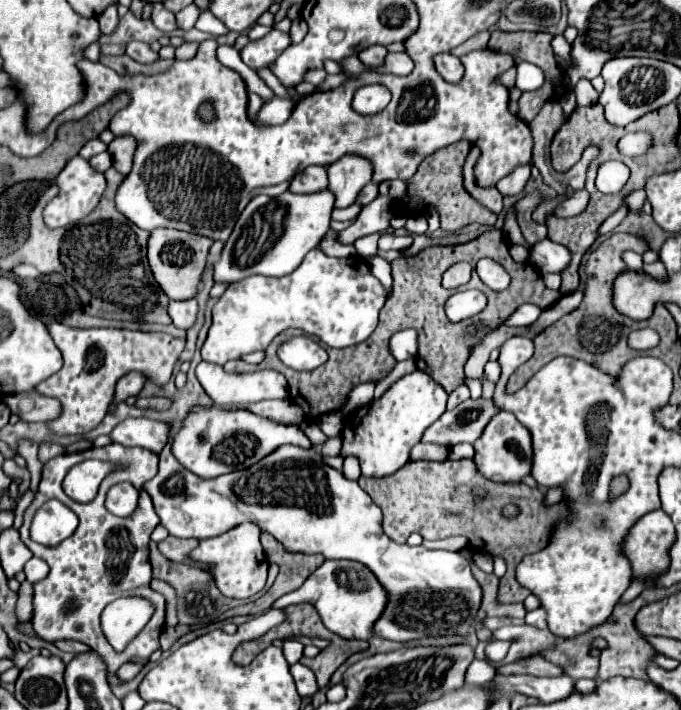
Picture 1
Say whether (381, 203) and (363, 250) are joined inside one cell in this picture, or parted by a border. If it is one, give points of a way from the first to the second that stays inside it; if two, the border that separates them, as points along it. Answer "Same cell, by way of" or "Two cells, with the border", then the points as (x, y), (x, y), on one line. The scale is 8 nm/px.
Two cells, with the border (354, 243), (359, 238), (376, 234), (379, 232), (384, 232), (385, 230), (388, 230), (388, 228), (391, 227)

